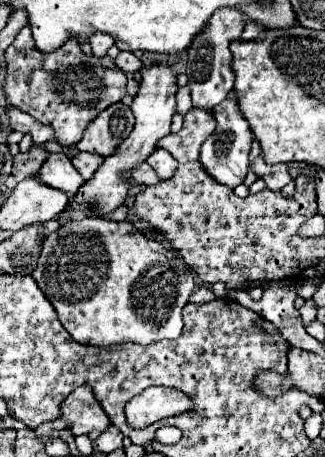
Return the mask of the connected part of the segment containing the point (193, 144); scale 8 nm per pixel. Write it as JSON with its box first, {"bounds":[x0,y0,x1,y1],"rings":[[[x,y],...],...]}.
{"bounds":[157,109,215,163],"rings":[[[189,109],[189,113],[183,117],[183,129],[179,133],[169,133],[159,139],[157,147],[167,149],[179,163],[195,161],[199,159],[203,141],[211,135],[213,129],[215,119],[211,111]]]}

